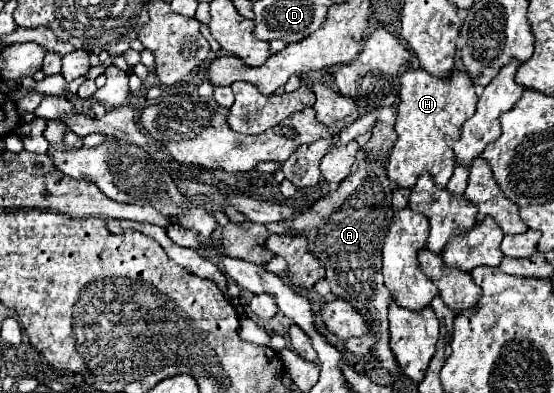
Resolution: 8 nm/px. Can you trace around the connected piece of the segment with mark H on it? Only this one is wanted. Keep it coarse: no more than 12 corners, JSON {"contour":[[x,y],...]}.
{"contour":[[466,72],[400,76],[388,178],[446,188],[476,112]]}

